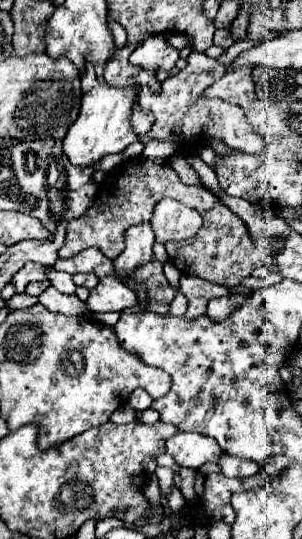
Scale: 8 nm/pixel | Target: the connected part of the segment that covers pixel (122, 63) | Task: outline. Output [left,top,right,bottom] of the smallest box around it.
[105,45,161,91]

